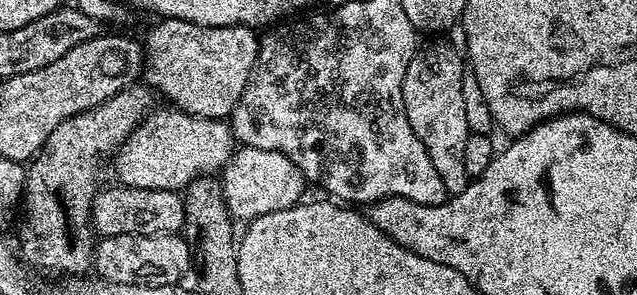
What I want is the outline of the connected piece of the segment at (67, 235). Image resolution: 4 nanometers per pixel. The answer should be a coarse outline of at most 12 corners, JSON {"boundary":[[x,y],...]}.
{"boundary":[[136,82],[65,118],[25,168],[24,261],[92,267],[103,159],[152,111]]}

